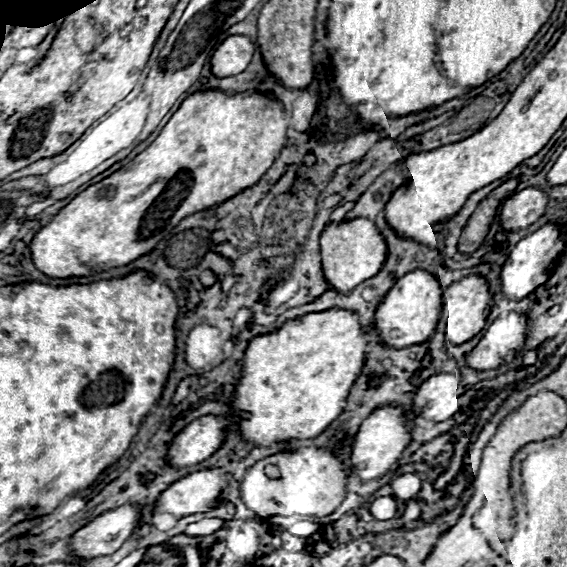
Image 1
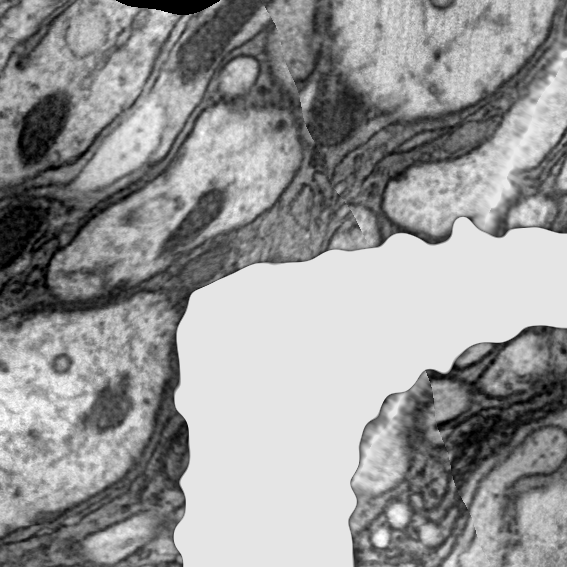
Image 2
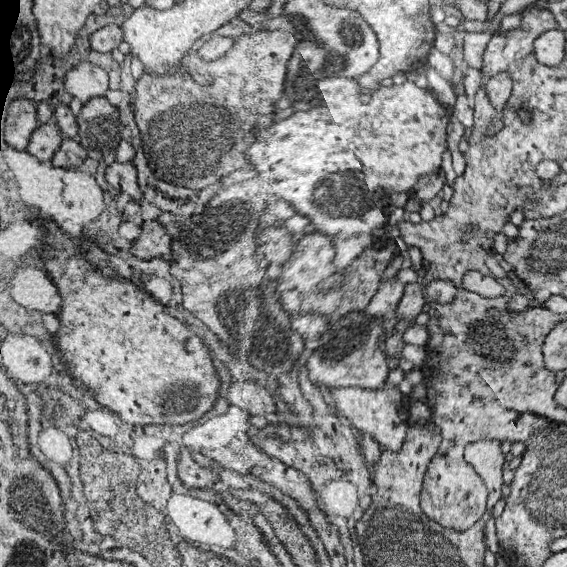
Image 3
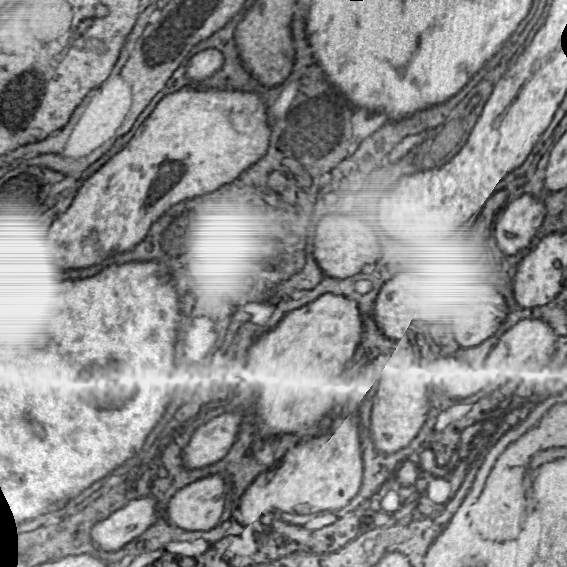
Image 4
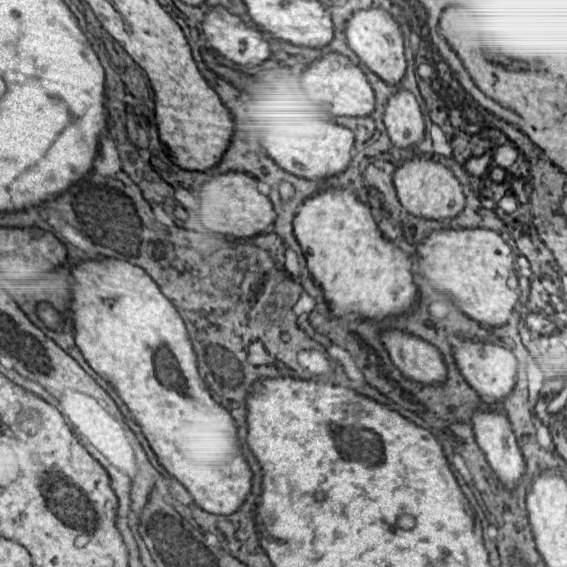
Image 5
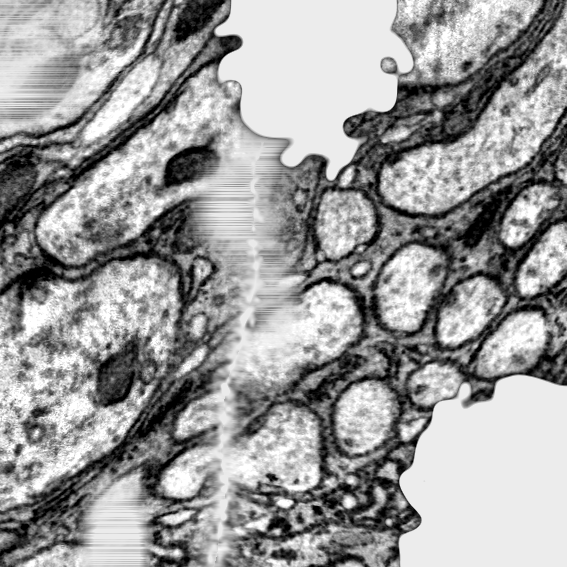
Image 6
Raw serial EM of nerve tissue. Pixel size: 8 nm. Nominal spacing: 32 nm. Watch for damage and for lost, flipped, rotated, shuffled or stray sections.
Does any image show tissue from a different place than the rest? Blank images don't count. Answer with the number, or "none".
3

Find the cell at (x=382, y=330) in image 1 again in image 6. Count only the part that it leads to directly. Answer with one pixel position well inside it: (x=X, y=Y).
(x=406, y=291)

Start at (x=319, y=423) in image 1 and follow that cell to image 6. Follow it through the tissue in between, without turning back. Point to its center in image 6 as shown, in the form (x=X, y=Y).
(x=312, y=331)

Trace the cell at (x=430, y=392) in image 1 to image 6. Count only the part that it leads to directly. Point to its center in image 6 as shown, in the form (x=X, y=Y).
(x=437, y=384)

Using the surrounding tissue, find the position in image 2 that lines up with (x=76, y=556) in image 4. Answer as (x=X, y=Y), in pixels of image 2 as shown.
(x=68, y=566)

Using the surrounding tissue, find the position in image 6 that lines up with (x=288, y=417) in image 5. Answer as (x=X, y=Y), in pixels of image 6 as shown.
(x=141, y=308)

